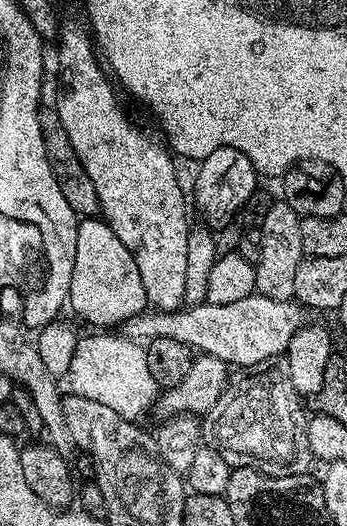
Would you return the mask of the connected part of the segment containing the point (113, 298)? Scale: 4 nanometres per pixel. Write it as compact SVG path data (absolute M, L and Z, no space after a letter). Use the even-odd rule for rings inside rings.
M84 217L78 221L75 265L67 304L85 321L97 326L122 325L130 318L140 316L148 307L146 290L134 256L104 219Z

